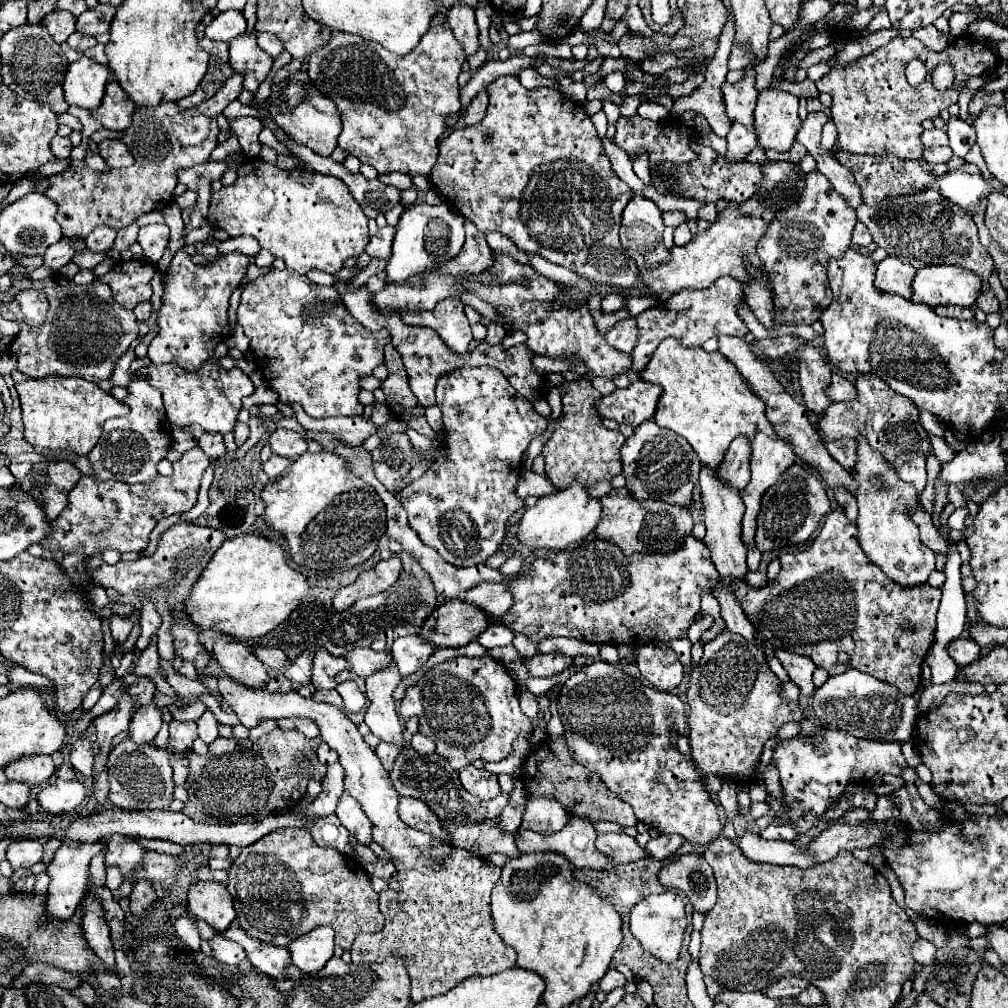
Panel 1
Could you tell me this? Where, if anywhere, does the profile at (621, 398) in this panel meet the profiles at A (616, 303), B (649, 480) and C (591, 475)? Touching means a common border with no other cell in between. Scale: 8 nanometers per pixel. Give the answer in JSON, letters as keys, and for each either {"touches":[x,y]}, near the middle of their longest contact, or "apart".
{"A":"apart","B":{"touches":[644,421]},"C":{"touches":[596,409]}}

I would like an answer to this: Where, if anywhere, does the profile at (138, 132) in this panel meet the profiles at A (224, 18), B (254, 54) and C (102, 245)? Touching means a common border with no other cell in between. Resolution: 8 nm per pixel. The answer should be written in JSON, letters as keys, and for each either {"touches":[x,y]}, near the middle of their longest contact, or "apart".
{"A":"apart","B":{"touches":[243,77]},"C":{"touches":[102,225]}}

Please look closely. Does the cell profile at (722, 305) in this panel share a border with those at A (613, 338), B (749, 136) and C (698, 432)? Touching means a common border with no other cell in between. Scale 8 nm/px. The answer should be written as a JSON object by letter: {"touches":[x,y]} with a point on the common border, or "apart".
{"A":{"touches":[637,335]},"B":"apart","C":{"touches":[660,343]}}

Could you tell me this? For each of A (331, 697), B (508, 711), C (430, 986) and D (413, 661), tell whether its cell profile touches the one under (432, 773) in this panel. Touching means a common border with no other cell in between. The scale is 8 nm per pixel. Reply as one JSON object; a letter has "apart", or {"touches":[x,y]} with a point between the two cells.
{"A":"apart","B":{"touches":[446,762]},"C":{"touches":[392,784]},"D":"apart"}

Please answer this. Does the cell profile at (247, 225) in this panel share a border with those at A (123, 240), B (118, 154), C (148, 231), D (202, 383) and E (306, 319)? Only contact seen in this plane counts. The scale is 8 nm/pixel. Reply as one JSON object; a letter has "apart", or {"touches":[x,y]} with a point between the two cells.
{"A":"apart","B":"apart","C":"apart","D":"apart","E":{"touches":[295,271]}}

